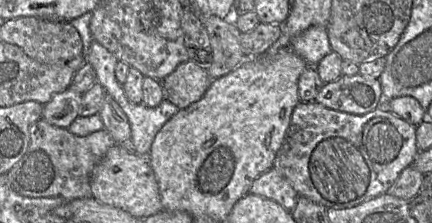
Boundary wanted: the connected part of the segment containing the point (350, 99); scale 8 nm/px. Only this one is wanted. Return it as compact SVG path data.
M359 73L352 76L342 75L336 81L325 84L315 102L341 112L363 115L383 105L381 82L379 78L363 76Z

